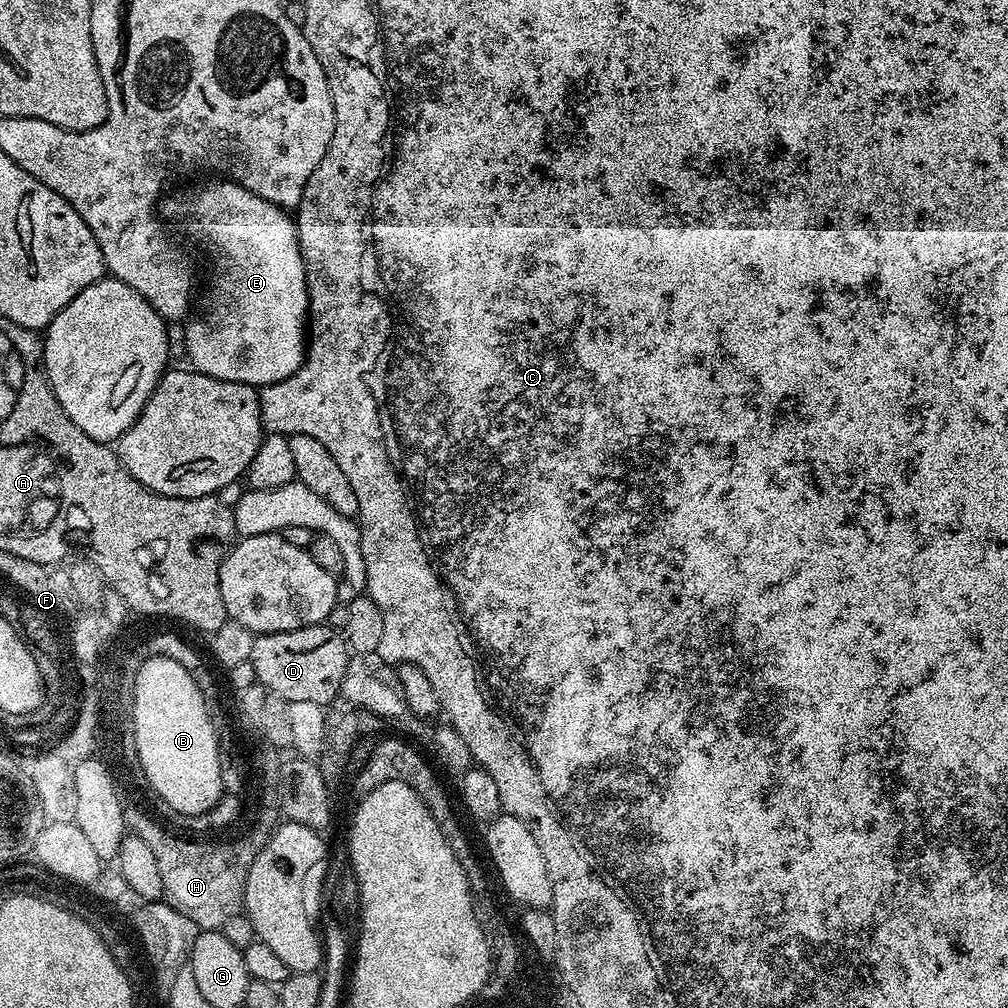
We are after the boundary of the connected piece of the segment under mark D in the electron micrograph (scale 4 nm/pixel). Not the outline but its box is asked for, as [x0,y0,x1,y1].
[251,622,350,706]

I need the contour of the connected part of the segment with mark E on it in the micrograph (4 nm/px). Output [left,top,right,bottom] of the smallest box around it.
[162,178,308,386]

